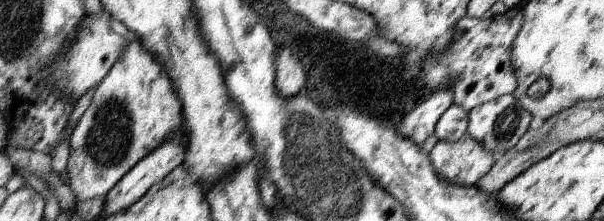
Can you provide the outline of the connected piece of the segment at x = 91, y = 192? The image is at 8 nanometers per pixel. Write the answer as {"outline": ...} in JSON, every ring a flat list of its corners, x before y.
{"outline":[[129,38,126,52,96,86,91,104,74,126,68,168,73,194,82,204,109,193,140,160,171,141,181,126,181,104,163,66]]}

